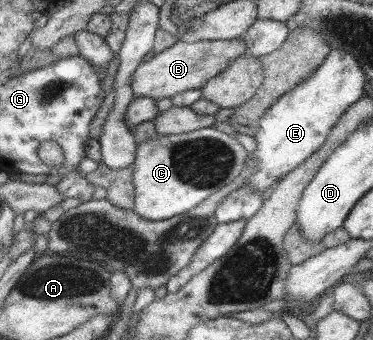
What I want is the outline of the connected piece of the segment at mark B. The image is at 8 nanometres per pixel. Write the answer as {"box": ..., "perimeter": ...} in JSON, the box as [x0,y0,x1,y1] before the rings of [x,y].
{"box":[122,38,246,130],"perimeter":[[[241,38],[231,40],[177,40],[165,50],[154,54],[149,60],[141,61],[130,76],[132,102],[122,112],[122,122],[131,130],[134,126],[153,120],[159,113],[155,102],[171,98],[186,91],[199,90],[210,78],[219,74],[234,58],[246,53]]]}

